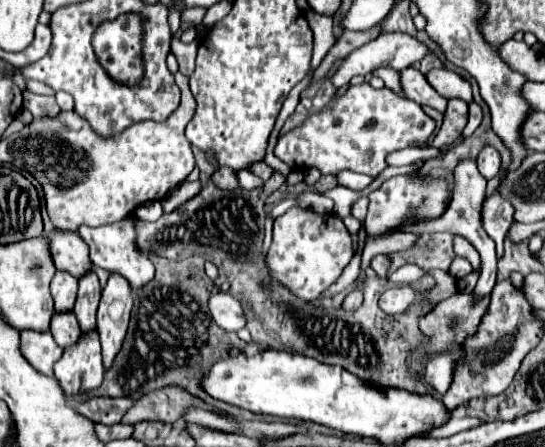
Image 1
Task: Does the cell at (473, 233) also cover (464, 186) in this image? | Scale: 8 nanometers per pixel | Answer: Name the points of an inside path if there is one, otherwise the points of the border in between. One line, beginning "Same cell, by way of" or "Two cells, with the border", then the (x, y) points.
Same cell, by way of (470, 218)

